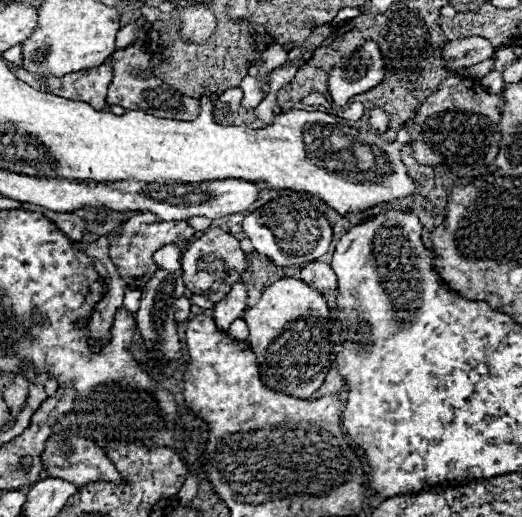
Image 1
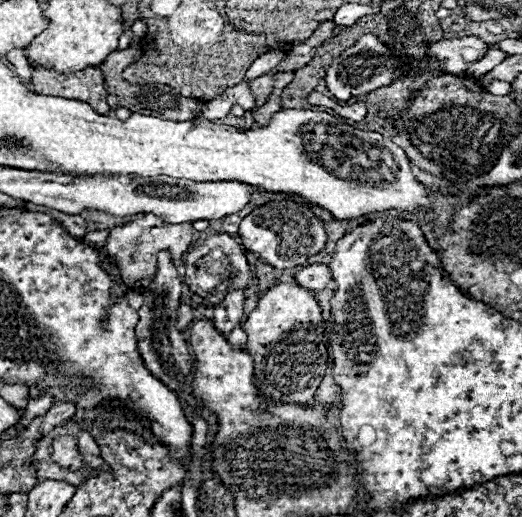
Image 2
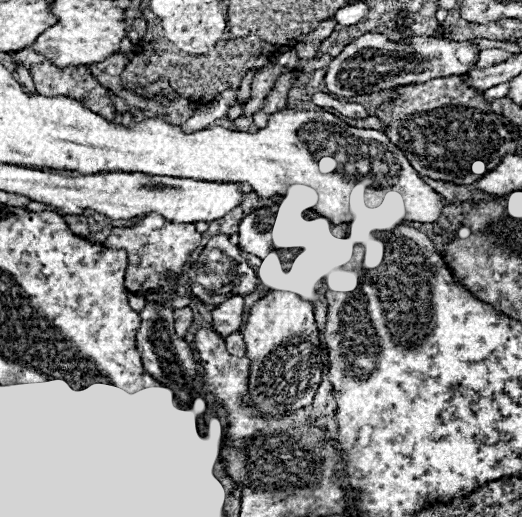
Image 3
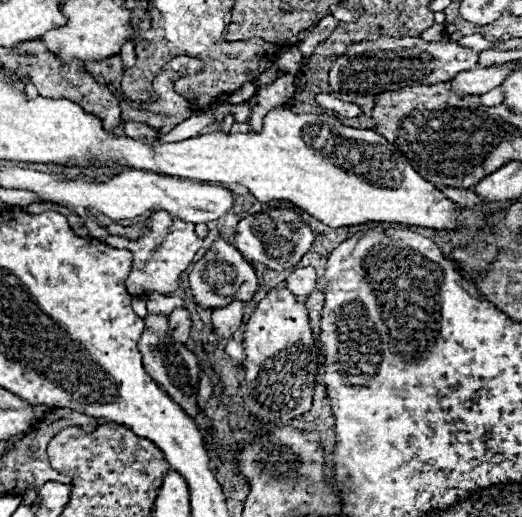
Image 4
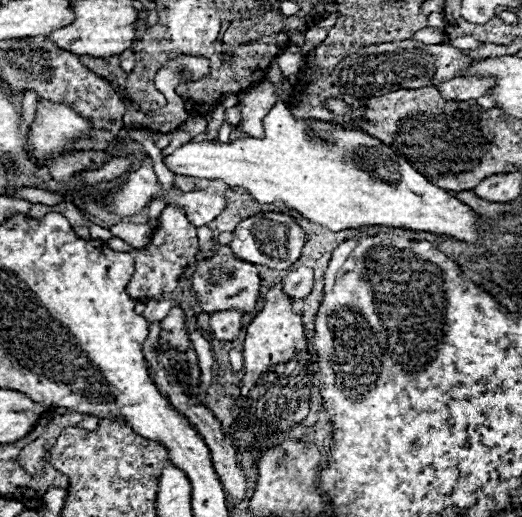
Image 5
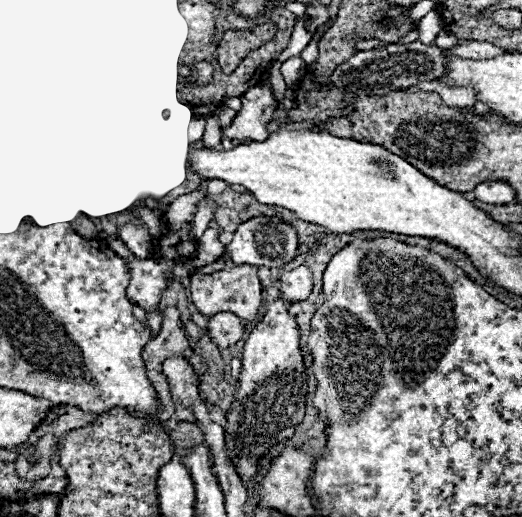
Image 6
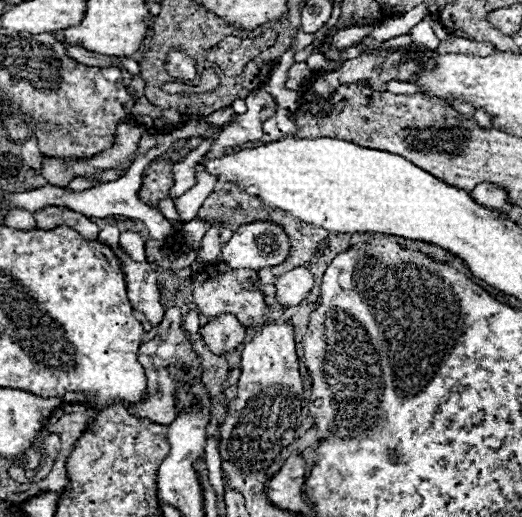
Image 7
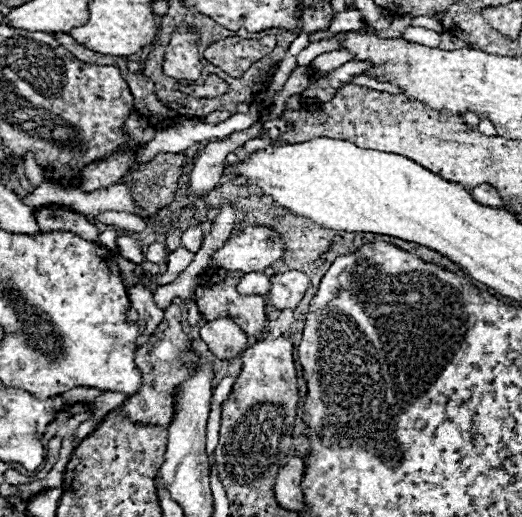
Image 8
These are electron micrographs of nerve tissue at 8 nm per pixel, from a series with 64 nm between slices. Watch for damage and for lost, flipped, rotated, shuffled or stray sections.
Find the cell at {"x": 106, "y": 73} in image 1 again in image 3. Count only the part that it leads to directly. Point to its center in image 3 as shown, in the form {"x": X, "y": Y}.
{"x": 78, "y": 82}

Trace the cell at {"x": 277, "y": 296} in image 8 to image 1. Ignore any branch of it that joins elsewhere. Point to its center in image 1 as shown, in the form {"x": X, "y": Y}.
{"x": 319, "y": 275}

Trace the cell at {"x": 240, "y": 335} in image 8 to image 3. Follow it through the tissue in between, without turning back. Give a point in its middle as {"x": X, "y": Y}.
{"x": 228, "y": 318}

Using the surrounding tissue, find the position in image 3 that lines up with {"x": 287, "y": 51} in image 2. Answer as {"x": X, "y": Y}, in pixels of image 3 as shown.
{"x": 287, "y": 51}

